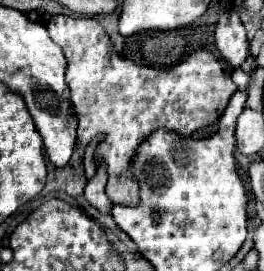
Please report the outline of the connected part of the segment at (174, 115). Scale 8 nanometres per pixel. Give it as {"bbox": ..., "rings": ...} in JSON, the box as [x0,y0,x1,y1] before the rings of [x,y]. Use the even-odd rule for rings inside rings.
{"bbox":[47,16,237,206],"rings":[[[53,16],[47,30],[63,48],[69,64],[65,80],[79,118],[77,136],[81,140],[81,152],[95,134],[105,134],[105,140],[95,152],[103,156],[103,164],[107,166],[107,196],[115,204],[135,206],[139,200],[139,186],[129,172],[129,162],[133,160],[143,136],[159,126],[189,136],[191,132],[213,124],[237,90],[217,56],[203,48],[191,52],[181,64],[169,70],[159,70],[119,58],[109,36],[95,18]]]}

